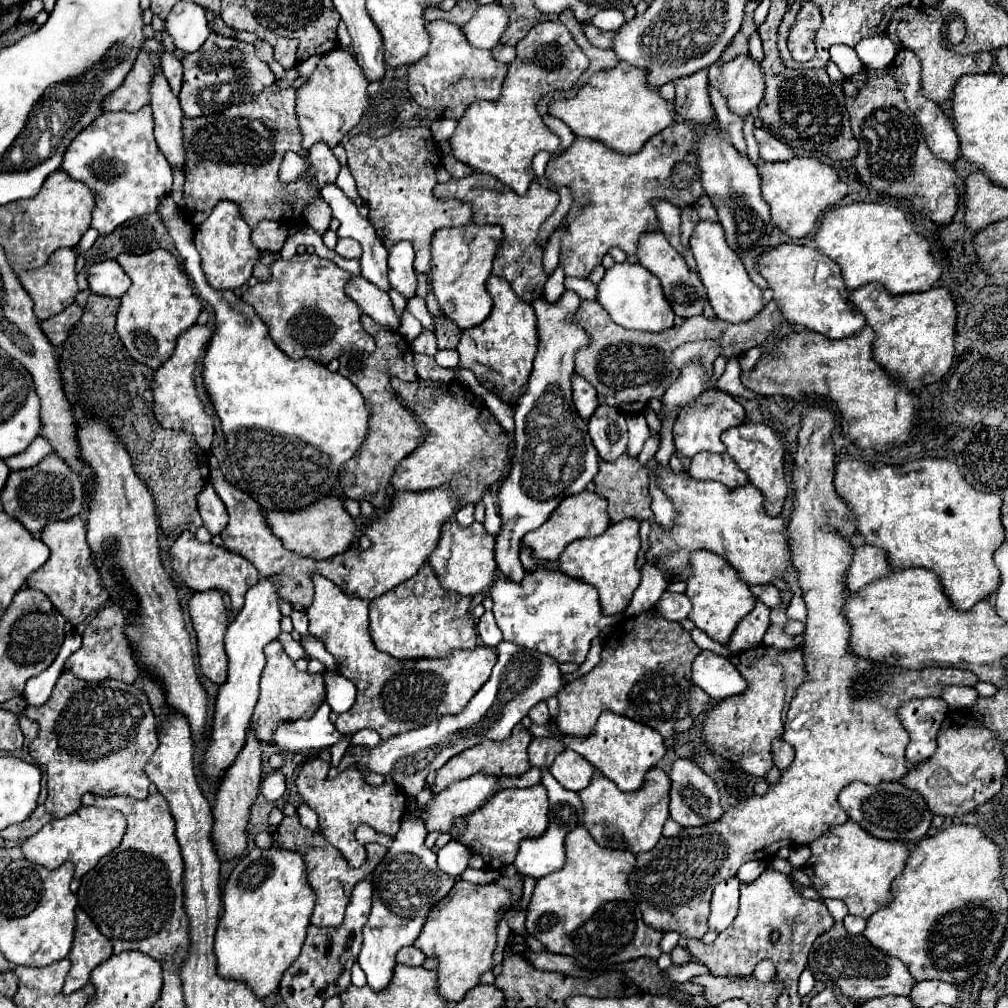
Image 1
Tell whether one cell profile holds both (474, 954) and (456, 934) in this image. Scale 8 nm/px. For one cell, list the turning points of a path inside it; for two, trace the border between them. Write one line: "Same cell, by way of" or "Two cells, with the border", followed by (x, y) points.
Same cell, by way of (468, 942)

